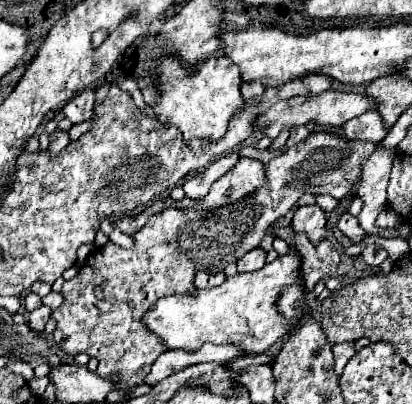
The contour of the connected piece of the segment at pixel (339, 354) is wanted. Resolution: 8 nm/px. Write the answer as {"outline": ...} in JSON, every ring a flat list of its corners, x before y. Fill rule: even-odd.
{"outline":[[344,342,344,344,336,344,332,346,332,352,334,352,334,372,340,376,344,366,348,364,348,360,356,354,354,352,354,342]]}

